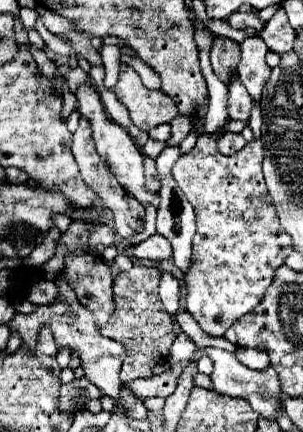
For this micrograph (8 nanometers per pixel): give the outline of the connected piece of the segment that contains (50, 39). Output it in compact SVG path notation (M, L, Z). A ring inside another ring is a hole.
M38 17L36 21L35 29L38 31L40 36L45 42L45 45L48 49L53 51L54 53L61 56L72 56L76 54L76 51L63 42L58 36L50 33L44 26L40 17Z

